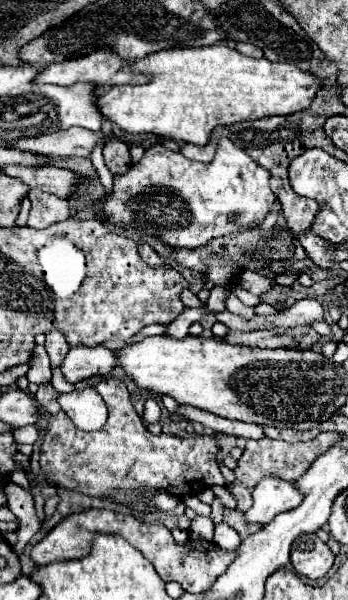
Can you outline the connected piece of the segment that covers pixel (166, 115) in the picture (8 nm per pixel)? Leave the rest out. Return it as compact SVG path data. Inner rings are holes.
M227 44L161 50L137 60L133 68L151 74L151 82L113 86L97 100L101 114L129 134L157 134L197 146L207 144L217 126L299 112L321 88L319 78L295 66L249 58Z

